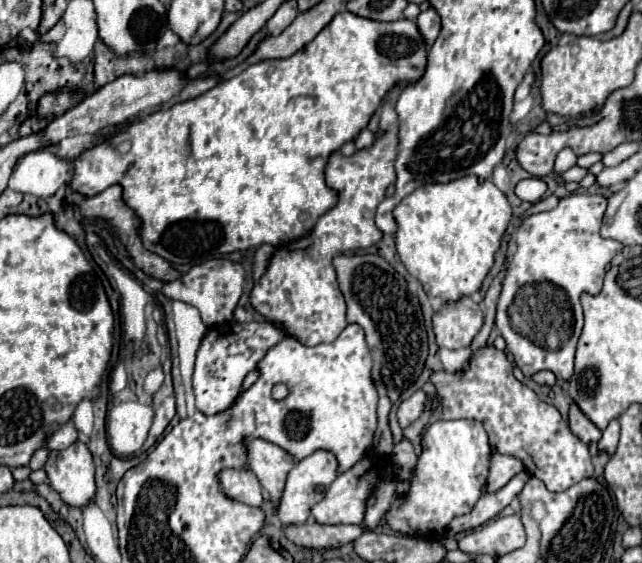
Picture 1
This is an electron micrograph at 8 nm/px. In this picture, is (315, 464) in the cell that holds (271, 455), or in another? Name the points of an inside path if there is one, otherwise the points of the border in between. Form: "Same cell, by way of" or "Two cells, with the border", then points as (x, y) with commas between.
Two cells, with the border (275, 509), (278, 506), (281, 497), (281, 492), (282, 489), (285, 487), (289, 472), (294, 468), (295, 462)

